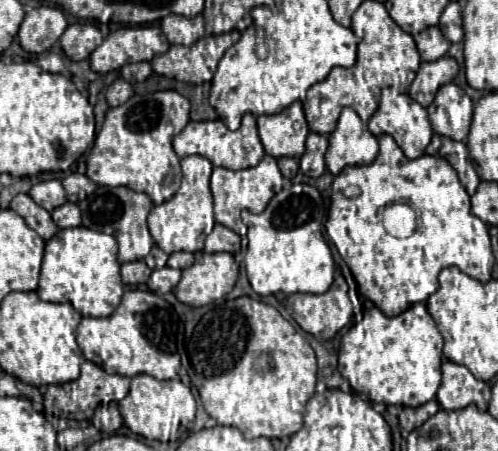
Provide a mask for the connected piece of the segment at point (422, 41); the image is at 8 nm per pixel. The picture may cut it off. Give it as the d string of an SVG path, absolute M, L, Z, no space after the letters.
M432 26L432 28L422 30L416 36L416 46L418 46L420 58L424 62L434 62L434 60L438 60L438 58L442 58L442 56L448 54L450 42L442 36L442 32L440 32L438 26Z

